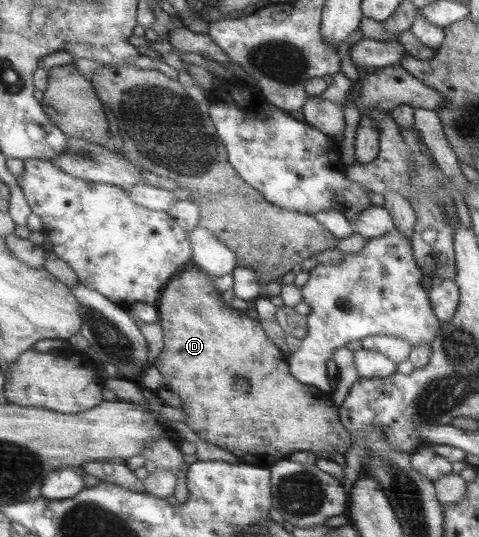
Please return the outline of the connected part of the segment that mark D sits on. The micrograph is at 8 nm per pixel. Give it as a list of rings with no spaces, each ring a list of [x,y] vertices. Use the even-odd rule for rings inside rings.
[[[189,264],[165,283],[160,302],[156,304],[163,347],[152,365],[163,376],[164,388],[181,400],[185,425],[197,437],[255,467],[270,468],[295,451],[311,451],[315,457],[327,459],[332,459],[333,452],[345,455],[350,447],[350,435],[339,421],[339,407],[333,405],[329,394],[299,383],[289,373],[287,355],[267,338],[261,321],[247,317],[244,310],[234,309],[224,302],[213,279],[213,275]],[[236,377],[247,381],[250,386],[248,393],[235,393],[232,384]]]

